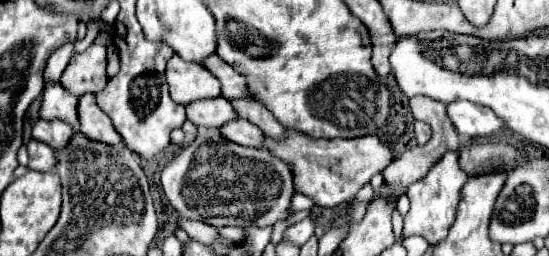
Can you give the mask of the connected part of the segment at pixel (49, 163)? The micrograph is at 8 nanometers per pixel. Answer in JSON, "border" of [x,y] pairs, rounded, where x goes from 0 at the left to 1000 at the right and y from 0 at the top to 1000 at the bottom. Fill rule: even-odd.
{"border":[[[60,543],[60,551],[49,566],[49,590],[53,590],[53,660],[75,668],[75,676],[100,668],[104,613],[100,613],[97,582],[86,582],[82,559],[71,559],[71,551]]]}

